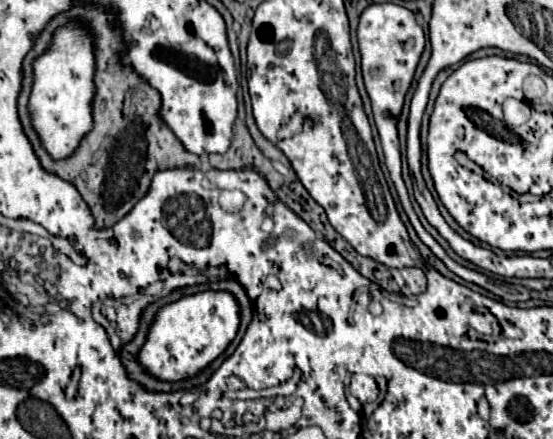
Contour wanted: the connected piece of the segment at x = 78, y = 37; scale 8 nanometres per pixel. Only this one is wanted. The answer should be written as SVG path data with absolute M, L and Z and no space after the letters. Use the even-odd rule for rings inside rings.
M67 25L59 29L53 37L53 45L41 55L35 69L35 83L29 99L29 111L33 117L33 127L39 133L43 147L55 159L63 159L75 151L83 135L91 129L91 101L93 89L93 47L91 37L81 29L81 25Z

